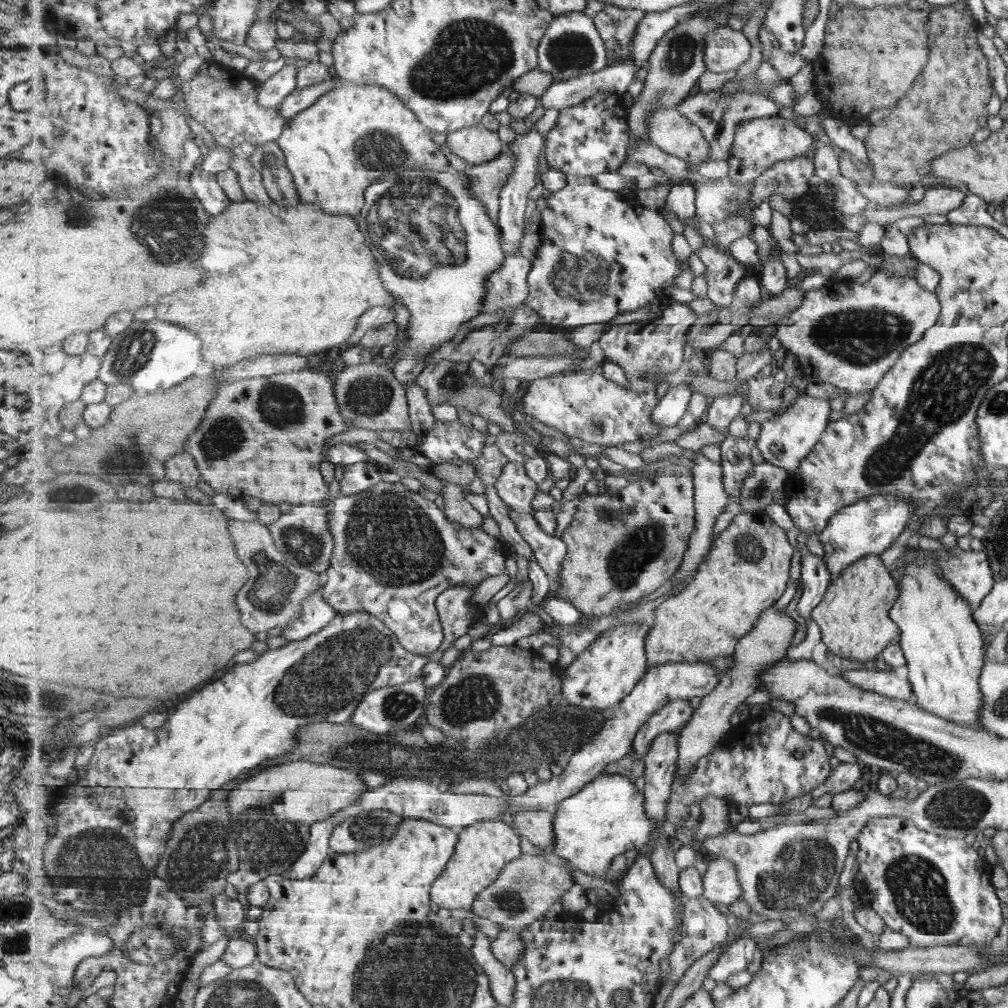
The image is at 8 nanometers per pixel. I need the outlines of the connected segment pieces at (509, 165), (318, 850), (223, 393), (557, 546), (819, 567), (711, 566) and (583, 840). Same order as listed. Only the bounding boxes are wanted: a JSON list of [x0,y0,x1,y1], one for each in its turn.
[[463,144,516,224],[283,821,332,880],[184,368,351,505],[508,507,567,598],[797,553,834,620],[646,514,795,668],[552,774,664,877]]

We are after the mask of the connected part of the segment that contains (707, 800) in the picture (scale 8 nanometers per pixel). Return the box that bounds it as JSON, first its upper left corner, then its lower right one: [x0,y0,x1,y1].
[689,794,731,841]

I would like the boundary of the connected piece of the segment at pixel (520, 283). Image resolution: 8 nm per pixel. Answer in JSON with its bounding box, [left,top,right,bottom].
[483,253,534,314]

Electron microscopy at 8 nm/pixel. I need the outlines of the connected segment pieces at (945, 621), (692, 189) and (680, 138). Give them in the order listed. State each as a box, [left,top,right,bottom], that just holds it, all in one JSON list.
[[889,552,985,727],[663,183,697,223],[649,108,712,166]]

